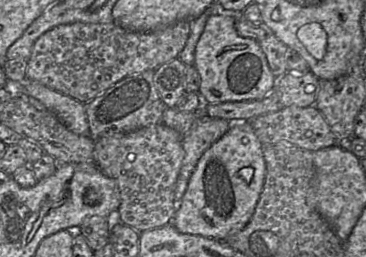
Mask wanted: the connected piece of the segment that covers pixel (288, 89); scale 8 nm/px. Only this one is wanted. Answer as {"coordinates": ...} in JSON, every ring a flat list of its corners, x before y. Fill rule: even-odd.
{"coordinates":[[308,70,304,74,286,72,275,85,283,107,309,107,315,104,319,90,319,78]]}

